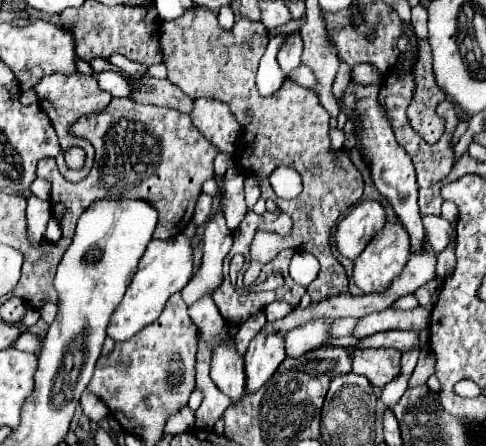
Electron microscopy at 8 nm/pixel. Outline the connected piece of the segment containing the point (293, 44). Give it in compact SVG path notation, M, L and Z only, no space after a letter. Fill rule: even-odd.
M295 30L291 38L287 38L277 52L277 62L283 68L283 72L291 72L301 64L301 52L303 52L303 42L299 30Z

